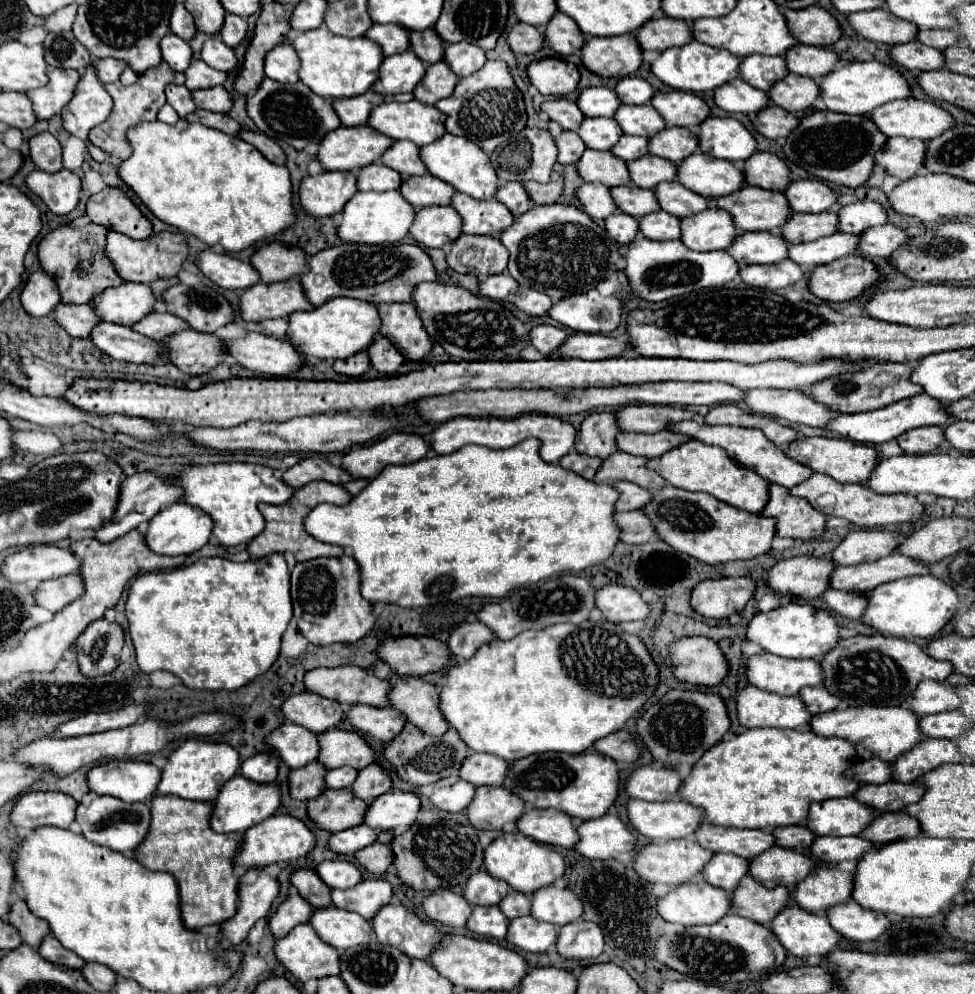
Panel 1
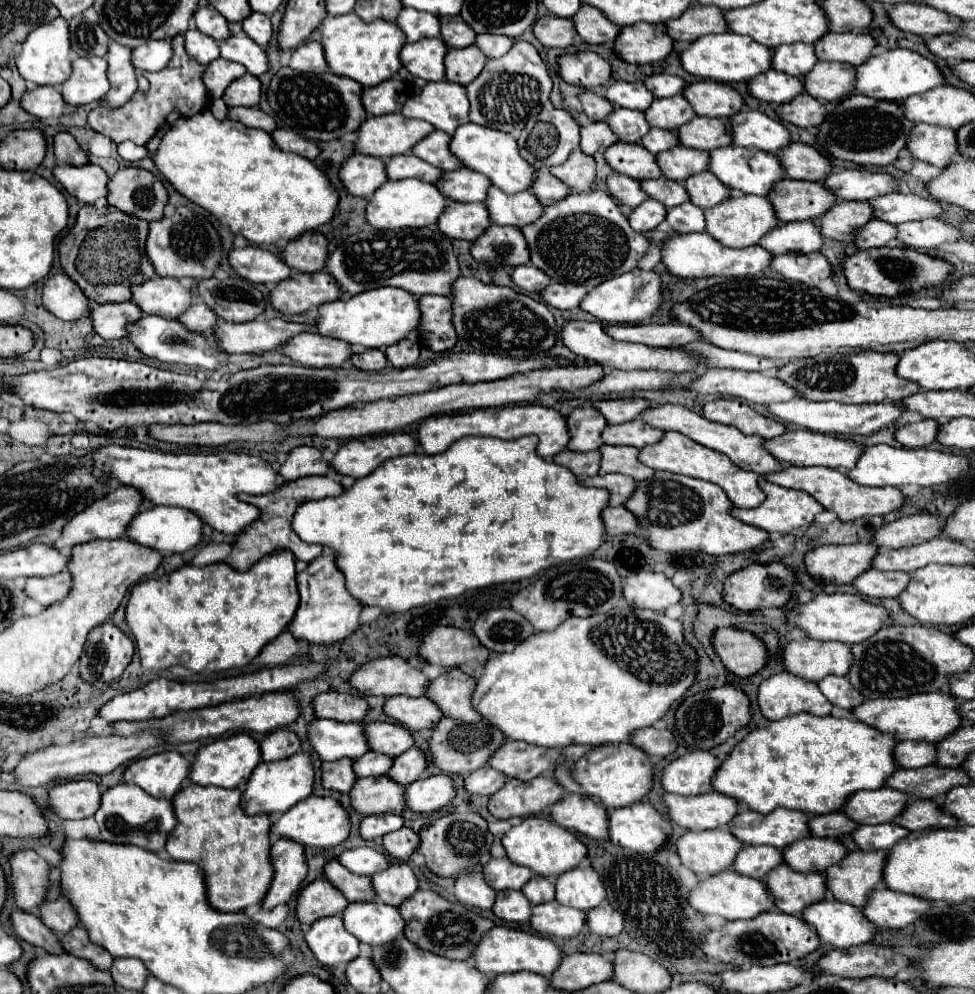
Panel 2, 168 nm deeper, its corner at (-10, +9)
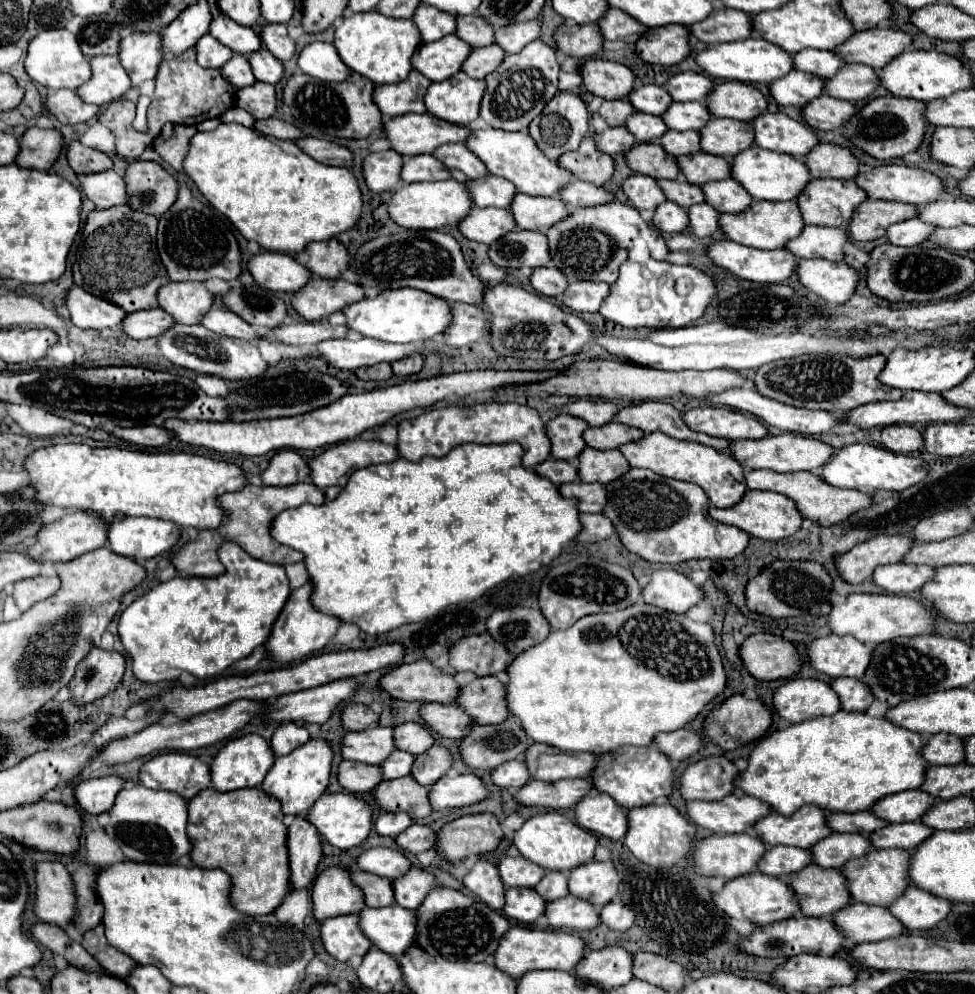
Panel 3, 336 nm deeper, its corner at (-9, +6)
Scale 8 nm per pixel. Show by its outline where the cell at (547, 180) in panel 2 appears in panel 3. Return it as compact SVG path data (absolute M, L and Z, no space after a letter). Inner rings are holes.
M574 180L570 186L566 186L566 190L562 190L562 202L566 202L566 206L570 208L586 208L586 206L598 206L602 202L612 202L614 196L590 182L582 182L582 180Z

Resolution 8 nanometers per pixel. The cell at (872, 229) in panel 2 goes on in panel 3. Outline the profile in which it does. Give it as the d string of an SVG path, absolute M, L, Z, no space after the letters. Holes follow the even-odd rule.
M912 218L910 222L898 222L890 226L890 230L886 230L886 240L894 246L916 246L922 244L932 230L932 224L924 224L918 218Z

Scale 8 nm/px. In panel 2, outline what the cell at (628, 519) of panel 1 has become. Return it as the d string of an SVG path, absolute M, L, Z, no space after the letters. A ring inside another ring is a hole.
M605 507L601 517L607 535L625 535L639 531L639 523L635 523L635 515L631 515L625 507Z

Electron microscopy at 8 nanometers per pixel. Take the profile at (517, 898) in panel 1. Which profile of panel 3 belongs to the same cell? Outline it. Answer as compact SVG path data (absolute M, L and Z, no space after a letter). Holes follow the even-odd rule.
M546 872L544 878L534 886L534 890L538 890L538 894L546 898L546 902L564 898L568 896L568 878L564 872Z

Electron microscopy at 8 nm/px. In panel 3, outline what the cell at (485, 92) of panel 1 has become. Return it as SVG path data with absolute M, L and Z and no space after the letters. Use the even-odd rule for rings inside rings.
M540 40L526 44L520 54L510 54L502 60L502 64L486 76L486 94L482 96L480 116L488 126L520 132L528 128L528 124L544 110L546 102L558 90L558 62L554 48L546 46Z

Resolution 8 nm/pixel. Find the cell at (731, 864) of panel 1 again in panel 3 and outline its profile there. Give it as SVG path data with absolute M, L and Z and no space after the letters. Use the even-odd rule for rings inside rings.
M774 846L766 850L762 862L758 862L758 872L780 880L788 880L790 874L802 870L810 862L812 862L810 850L802 850L794 846Z

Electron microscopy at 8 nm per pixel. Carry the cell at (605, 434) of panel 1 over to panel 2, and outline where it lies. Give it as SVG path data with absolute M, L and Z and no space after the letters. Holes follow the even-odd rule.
M593 407L573 409L567 415L567 431L571 441L567 443L569 451L595 451L603 445L601 431L607 425L603 415Z

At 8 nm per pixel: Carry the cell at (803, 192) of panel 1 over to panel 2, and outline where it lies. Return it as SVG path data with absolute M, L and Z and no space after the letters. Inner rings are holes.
M867 169L833 171L825 181L839 201L869 201L899 189L899 181L889 173L873 173Z

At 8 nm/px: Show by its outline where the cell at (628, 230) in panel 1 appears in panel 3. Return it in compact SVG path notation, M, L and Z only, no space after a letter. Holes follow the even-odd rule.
M662 202L652 216L652 224L660 232L682 232L688 226L688 214L674 202Z

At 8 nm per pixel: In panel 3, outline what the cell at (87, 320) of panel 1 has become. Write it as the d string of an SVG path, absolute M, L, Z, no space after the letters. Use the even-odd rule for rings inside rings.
M150 308L150 310L140 310L126 314L126 320L120 322L122 332L128 338L142 340L142 338L156 338L164 330L168 330L174 324L174 320L160 308Z

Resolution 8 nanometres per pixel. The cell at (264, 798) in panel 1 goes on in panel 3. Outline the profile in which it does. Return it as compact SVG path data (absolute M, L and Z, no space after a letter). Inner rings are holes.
M308 740L298 750L276 758L276 762L268 770L268 774L266 774L260 788L268 796L276 798L282 804L284 814L300 814L300 816L304 816L312 808L312 804L326 792L328 776L330 776L330 764L332 764L332 750L330 750L328 742L324 742L324 740Z

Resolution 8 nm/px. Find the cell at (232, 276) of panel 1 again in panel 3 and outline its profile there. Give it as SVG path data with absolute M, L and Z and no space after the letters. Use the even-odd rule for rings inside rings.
M260 252L248 260L246 268L262 288L272 292L296 292L312 278L300 262L280 252Z

